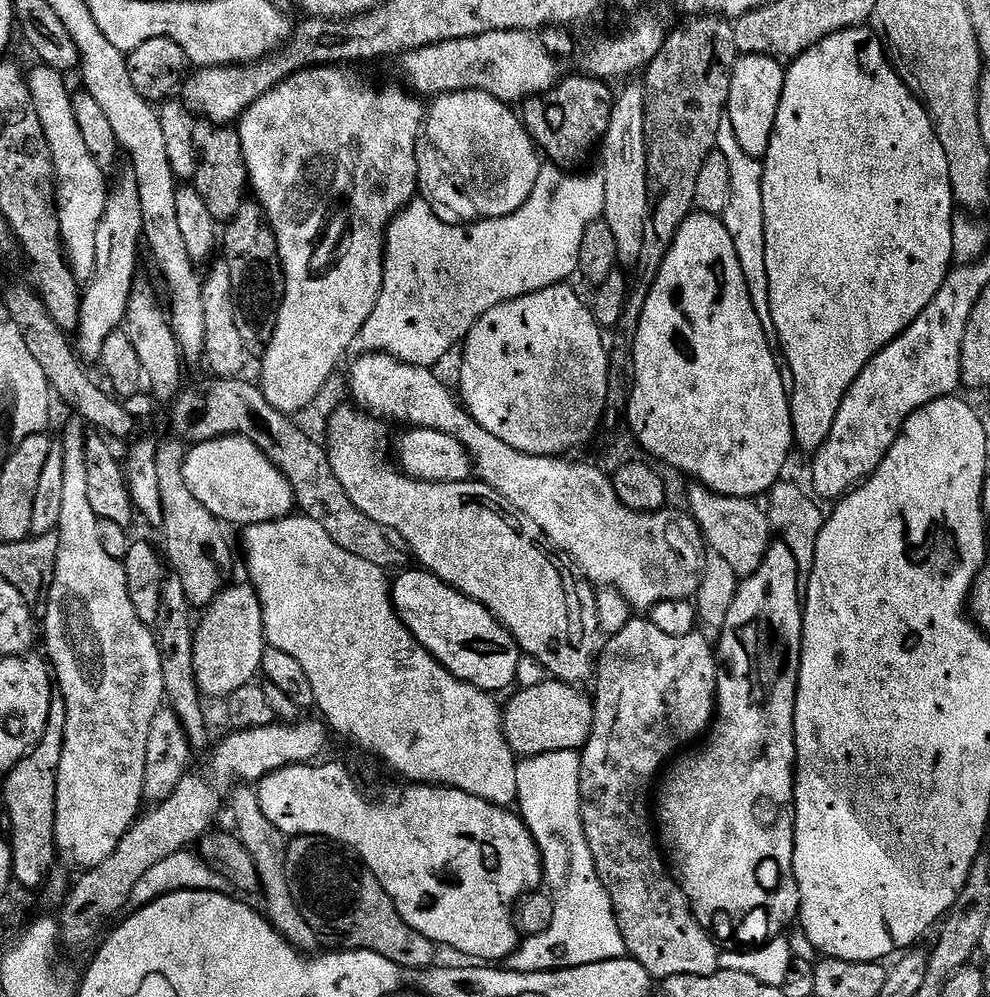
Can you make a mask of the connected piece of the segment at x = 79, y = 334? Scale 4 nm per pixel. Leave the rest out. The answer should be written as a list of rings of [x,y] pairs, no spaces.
[[[124,170],[117,178],[116,184],[114,180],[111,185],[102,222],[98,222],[98,238],[94,238],[96,269],[92,279],[87,281],[80,298],[80,325],[75,330],[74,340],[78,345],[79,355],[85,361],[99,361],[106,338],[110,338],[110,334],[123,325],[132,286],[138,279],[136,259],[140,256],[143,234],[142,202],[138,198],[138,182],[132,171]]]

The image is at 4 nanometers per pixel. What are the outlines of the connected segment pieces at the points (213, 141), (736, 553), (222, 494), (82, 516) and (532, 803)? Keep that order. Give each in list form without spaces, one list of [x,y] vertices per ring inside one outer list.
[[[200,118],[193,126],[193,140],[198,158],[194,179],[196,190],[217,222],[232,220],[246,203],[246,193],[250,188],[239,131],[235,127],[214,124],[211,120]]]
[[[696,482],[688,492],[687,511],[690,513],[700,533],[704,535],[705,545],[717,552],[719,559],[731,566],[737,578],[754,574],[762,566],[764,556],[768,553],[770,529],[768,514],[759,503],[743,496],[723,496],[710,491],[703,484]]]
[[[223,436],[218,440],[193,444],[187,449],[184,458],[184,478],[190,494],[210,510],[225,525],[268,524],[272,520],[283,520],[285,516],[293,515],[296,508],[296,495],[292,493],[290,482],[266,458],[266,454],[253,440],[244,436]]]
[[[72,418],[64,428],[64,437],[58,440],[58,447],[64,451],[64,472],[63,497],[62,497],[62,518],[58,535],[60,545],[58,546],[58,558],[56,559],[56,569],[54,578],[50,586],[48,603],[43,609],[42,615],[42,644],[48,647],[47,659],[50,661],[51,671],[54,673],[55,683],[58,685],[59,695],[63,696],[66,702],[66,734],[64,735],[64,745],[62,746],[62,762],[58,766],[58,778],[56,779],[56,851],[61,861],[65,860],[68,864],[73,864],[79,870],[87,870],[106,862],[110,854],[122,842],[125,834],[132,829],[141,815],[144,799],[144,779],[146,778],[146,742],[150,738],[150,722],[154,722],[154,714],[158,714],[162,705],[165,703],[164,683],[162,682],[162,658],[158,658],[158,646],[153,629],[138,618],[138,610],[134,610],[134,602],[130,602],[130,590],[126,586],[126,570],[123,563],[110,554],[106,554],[106,549],[102,547],[102,542],[98,539],[98,517],[94,514],[94,506],[90,506],[90,497],[86,486],[86,452],[85,444],[88,441],[86,435],[86,425],[79,418]]]
[[[543,752],[541,756],[525,759],[518,767],[516,798],[518,815],[540,848],[540,863],[544,866],[543,883],[552,898],[554,922],[550,922],[542,934],[527,937],[508,957],[507,967],[513,972],[554,972],[558,968],[577,968],[621,959],[626,952],[622,930],[616,921],[608,891],[598,878],[580,817],[580,752]]]

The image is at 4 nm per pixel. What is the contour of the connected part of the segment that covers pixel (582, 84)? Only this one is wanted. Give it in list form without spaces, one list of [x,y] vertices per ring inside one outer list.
[[[587,74],[579,75],[565,75],[556,87],[543,96],[527,97],[522,104],[524,127],[536,141],[539,151],[557,166],[582,163],[595,148],[597,151],[601,147],[606,130],[610,126],[614,103],[614,92],[608,89],[611,87],[605,81]]]

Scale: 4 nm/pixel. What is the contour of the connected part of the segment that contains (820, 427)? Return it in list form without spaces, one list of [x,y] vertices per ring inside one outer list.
[[[868,26],[848,28],[845,32],[830,34],[822,38],[822,42],[818,42],[810,50],[795,57],[787,65],[782,102],[778,106],[774,134],[770,138],[770,150],[762,163],[764,166],[762,210],[766,234],[766,278],[770,290],[770,314],[774,314],[774,330],[778,330],[782,356],[786,361],[786,368],[790,373],[792,383],[790,388],[792,439],[799,451],[801,448],[802,451],[808,452],[807,454],[815,454],[826,442],[834,426],[834,418],[838,418],[842,398],[846,398],[858,374],[862,374],[862,370],[866,370],[868,363],[886,345],[894,342],[894,338],[898,338],[905,332],[920,317],[922,310],[930,306],[930,302],[934,302],[934,294],[942,290],[949,272],[954,267],[952,258],[954,201],[950,182],[950,166],[946,162],[946,150],[942,150],[942,142],[938,138],[931,116],[920,103],[916,93],[901,82],[900,76],[888,62],[883,40]]]

